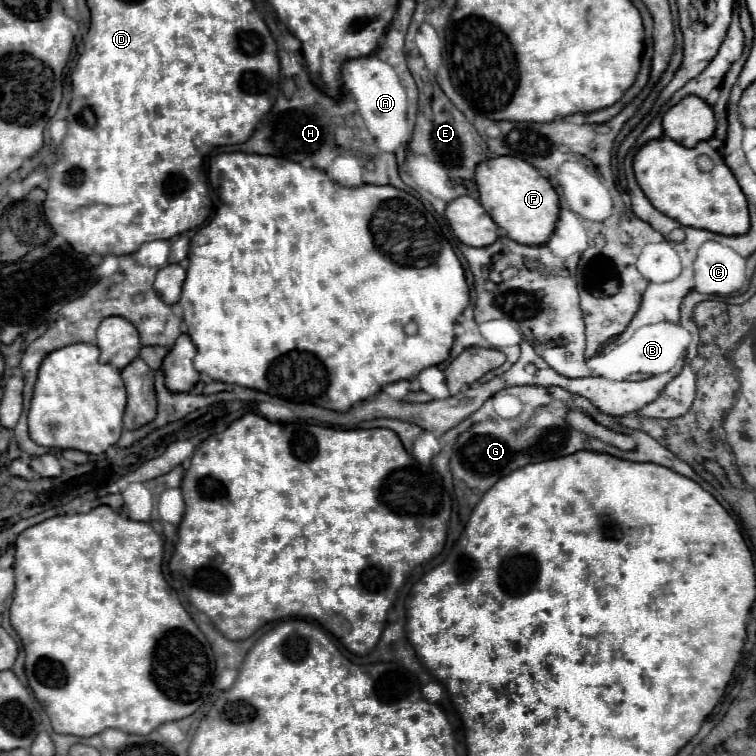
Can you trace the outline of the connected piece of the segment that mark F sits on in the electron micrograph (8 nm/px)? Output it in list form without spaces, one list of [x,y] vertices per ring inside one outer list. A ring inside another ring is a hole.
[[[514,156],[486,160],[476,168],[476,184],[480,192],[480,204],[508,238],[528,246],[542,246],[548,242],[560,212],[558,194],[532,164],[526,164]]]

